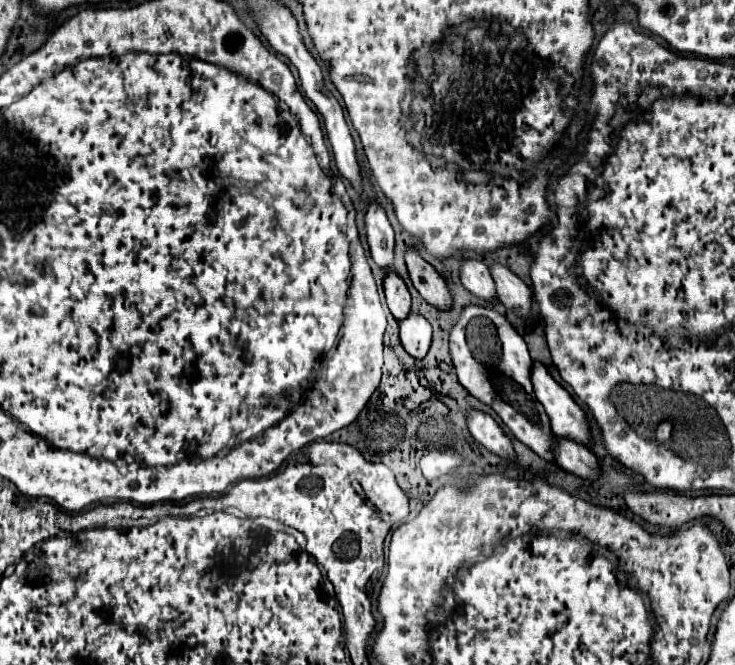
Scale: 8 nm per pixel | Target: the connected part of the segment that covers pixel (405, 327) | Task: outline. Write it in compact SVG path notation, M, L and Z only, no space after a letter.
M410 312L404 320L398 322L398 334L404 350L410 356L418 360L426 356L432 340L432 328L424 316L420 316L418 312Z

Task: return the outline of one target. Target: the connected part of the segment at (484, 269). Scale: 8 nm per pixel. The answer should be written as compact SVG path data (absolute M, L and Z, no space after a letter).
M462 260L460 266L460 280L464 288L468 288L474 296L478 296L484 302L490 302L496 298L494 280L488 272L488 266L480 260Z

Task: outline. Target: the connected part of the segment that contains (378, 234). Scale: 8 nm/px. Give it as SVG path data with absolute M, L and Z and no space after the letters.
M378 200L370 202L364 222L366 222L366 238L374 262L378 266L390 266L394 260L394 230Z

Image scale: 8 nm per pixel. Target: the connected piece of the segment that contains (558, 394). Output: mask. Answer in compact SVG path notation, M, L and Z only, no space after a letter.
M534 362L530 370L530 380L534 386L534 394L538 402L544 406L552 432L558 432L558 436L570 436L572 440L578 440L580 444L590 442L588 422L584 416L584 410L572 400L572 396L550 376L544 364Z

